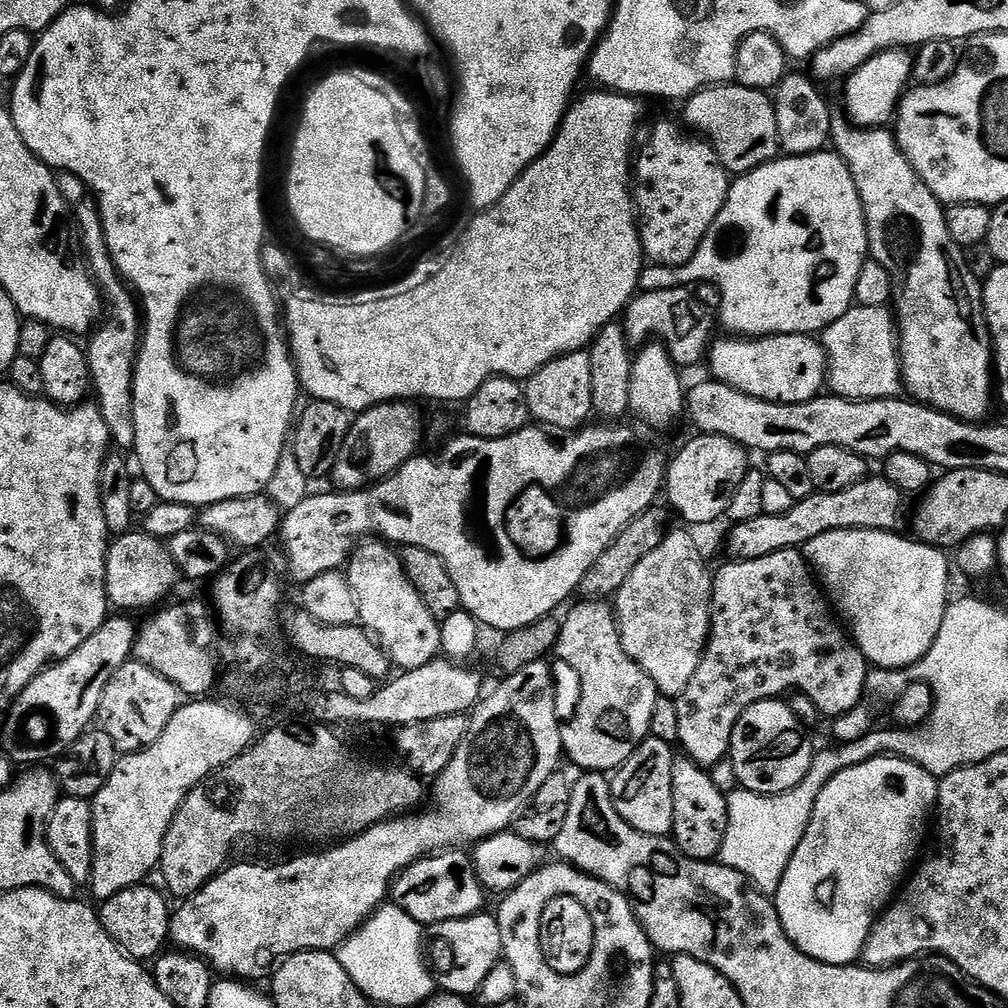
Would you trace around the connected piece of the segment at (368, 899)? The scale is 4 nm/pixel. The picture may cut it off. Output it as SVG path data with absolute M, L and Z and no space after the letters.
M547 659L530 662L530 666L525 666L524 669L518 670L514 674L504 676L501 679L501 684L489 696L487 693L480 703L472 709L464 740L458 746L454 758L450 758L446 770L442 770L440 775L435 777L433 784L436 785L430 788L432 805L429 806L428 812L417 811L415 814L401 814L395 818L383 820L381 824L367 828L364 832L357 832L355 836L345 839L343 842L336 842L325 847L328 848L325 852L312 852L309 856L296 856L293 860L286 861L285 864L236 864L233 868L232 865L225 867L224 871L219 872L213 880L201 886L199 892L187 897L181 903L184 905L180 909L177 907L173 911L170 929L171 943L177 949L193 956L199 956L202 960L207 960L217 973L231 974L233 977L241 978L246 982L260 982L256 980L262 979L264 975L267 977L277 967L278 962L293 956L296 952L326 952L339 949L340 945L349 940L360 929L361 924L370 919L372 913L389 899L393 880L404 869L409 868L414 861L422 860L425 856L433 855L441 850L460 850L468 846L464 844L475 846L486 838L511 829L525 804L530 802L530 798L534 798L538 786L542 786L542 782L546 782L546 778L550 778L550 774L554 774L561 767L560 760L562 761L564 756L564 743L560 737L562 724L561 721L552 720L551 716L552 707L556 704L556 692L552 689L552 672L548 669L548 663Z

